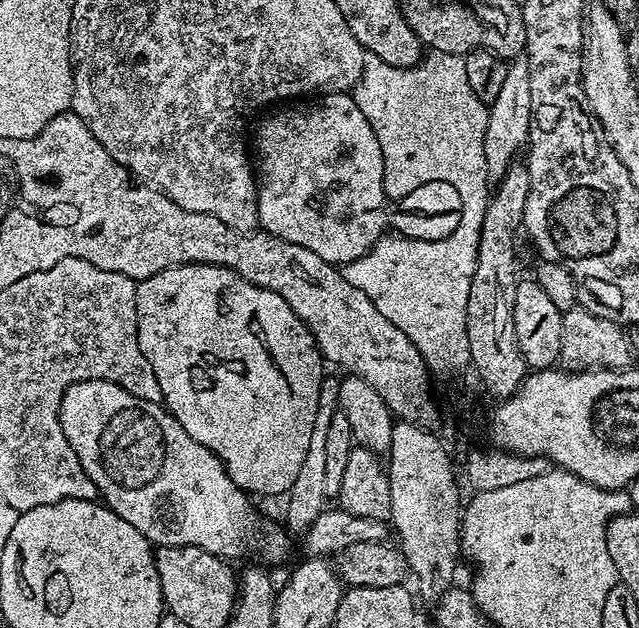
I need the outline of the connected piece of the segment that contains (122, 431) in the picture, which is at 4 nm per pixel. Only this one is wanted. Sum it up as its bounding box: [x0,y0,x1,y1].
[60,379,289,564]

